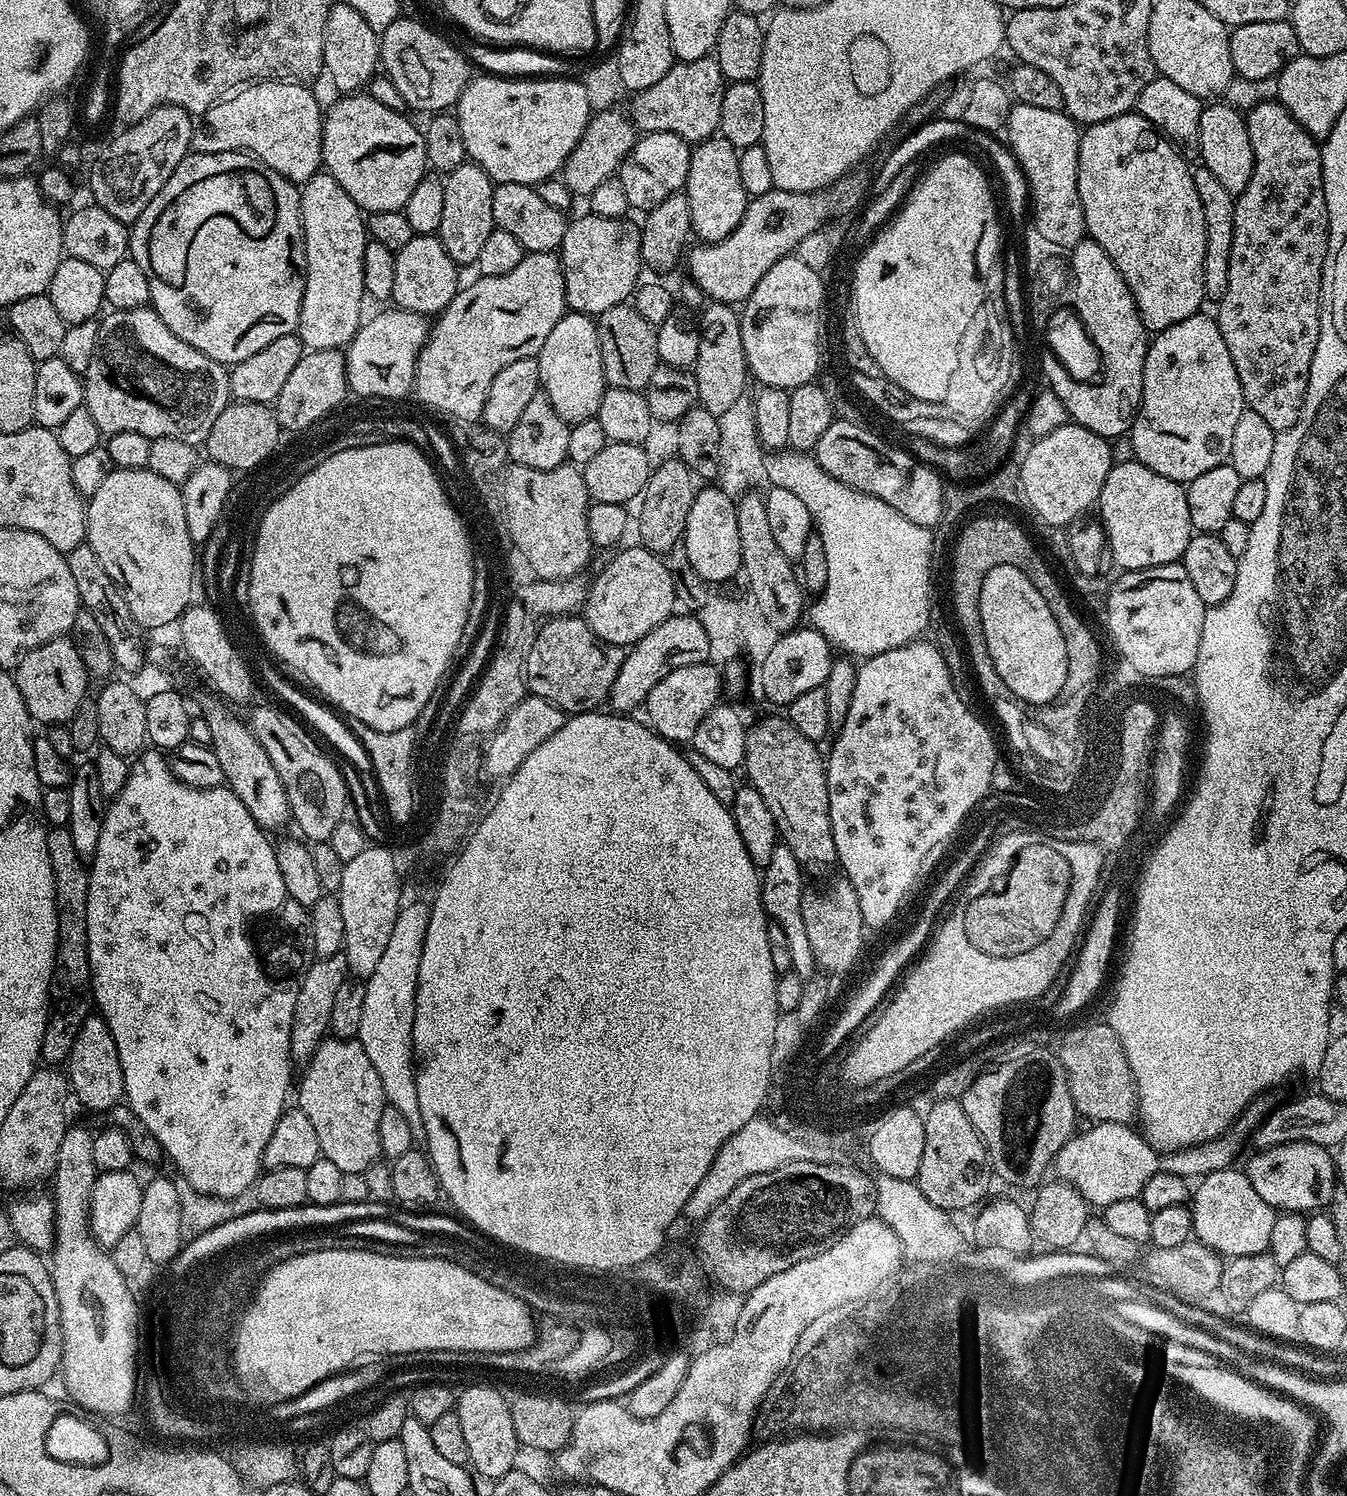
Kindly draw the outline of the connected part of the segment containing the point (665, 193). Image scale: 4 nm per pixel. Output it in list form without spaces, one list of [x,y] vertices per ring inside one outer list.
[[[645,132],[628,151],[618,173],[623,188],[626,190],[629,209],[647,210],[666,202],[670,194],[681,191],[688,183],[692,148],[689,141],[678,134],[669,132]]]

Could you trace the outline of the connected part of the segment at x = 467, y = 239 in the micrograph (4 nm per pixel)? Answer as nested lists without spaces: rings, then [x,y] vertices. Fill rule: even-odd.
[[[465,162],[454,171],[443,177],[446,190],[446,203],[442,210],[442,226],[439,230],[442,246],[446,246],[446,252],[457,266],[475,265],[478,254],[486,238],[490,238],[494,222],[494,182],[482,170],[480,164]]]

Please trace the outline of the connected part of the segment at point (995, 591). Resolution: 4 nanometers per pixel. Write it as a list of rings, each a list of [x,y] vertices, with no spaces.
[[[994,565],[984,583],[980,616],[996,667],[1012,688],[1028,700],[1048,700],[1064,681],[1064,646],[1044,600],[1012,565]]]

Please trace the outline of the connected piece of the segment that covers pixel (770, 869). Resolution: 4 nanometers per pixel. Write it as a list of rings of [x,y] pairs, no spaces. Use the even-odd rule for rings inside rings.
[[[783,842],[777,843],[774,854],[770,854],[770,860],[762,870],[760,897],[762,898],[764,915],[771,923],[780,927],[782,934],[786,934],[786,946],[790,946],[792,971],[797,972],[799,976],[808,978],[817,971],[818,967],[814,951],[810,948],[809,937],[806,935],[805,921],[802,919],[802,904],[806,893],[803,871],[805,872],[805,869],[801,862],[791,853],[787,845]]]

